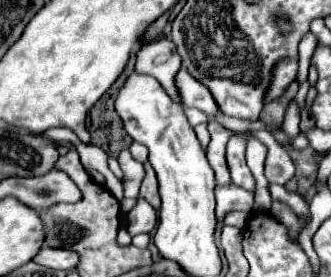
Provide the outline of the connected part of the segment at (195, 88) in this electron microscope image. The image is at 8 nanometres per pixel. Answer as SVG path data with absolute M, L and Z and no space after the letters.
M184 68L176 76L176 86L178 86L178 92L182 96L184 106L198 108L206 116L218 116L220 114L220 108L216 108L216 100L208 92L208 88L204 84L200 84L196 78L188 76L188 72Z

